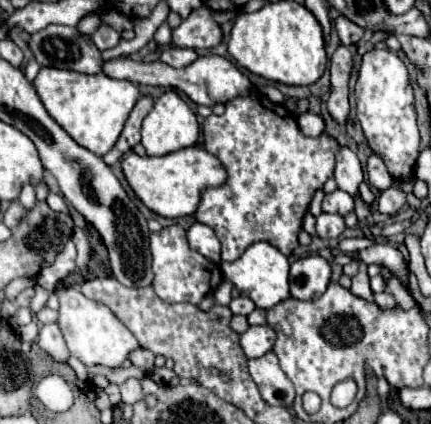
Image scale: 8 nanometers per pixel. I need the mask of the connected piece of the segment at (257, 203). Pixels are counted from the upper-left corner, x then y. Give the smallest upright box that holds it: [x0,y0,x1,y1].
[195,87,341,261]

